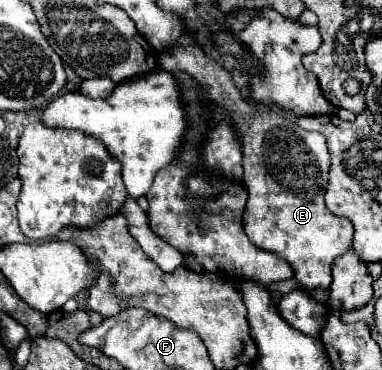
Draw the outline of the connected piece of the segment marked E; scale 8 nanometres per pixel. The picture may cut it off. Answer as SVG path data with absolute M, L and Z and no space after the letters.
M189 44L171 48L167 54L161 54L159 62L163 70L183 70L191 74L209 90L211 100L233 114L243 144L243 178L247 190L251 180L251 198L243 218L247 236L259 248L287 258L295 270L295 280L305 288L329 288L331 264L337 254L351 248L353 224L331 214L323 202L331 166L325 136L299 128L295 118L283 116L281 110L259 110L245 102L233 84L231 74L209 60L199 46Z

